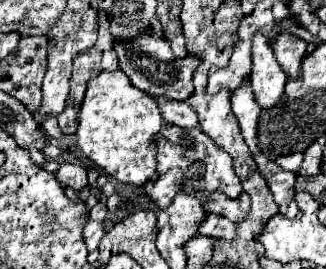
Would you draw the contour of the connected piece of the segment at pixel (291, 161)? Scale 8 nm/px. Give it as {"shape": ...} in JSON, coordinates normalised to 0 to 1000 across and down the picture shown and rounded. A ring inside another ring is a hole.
{"shape":[[[896,569],[896,576],[871,576],[871,584],[847,584],[847,606],[877,636],[908,643],[914,621],[926,613],[926,591],[933,591],[926,569]]]}

